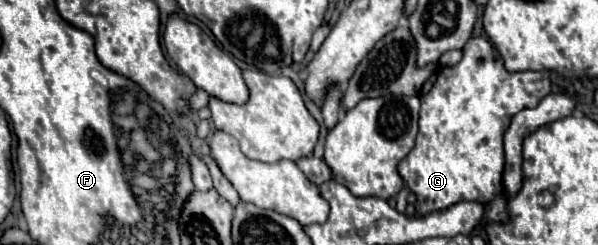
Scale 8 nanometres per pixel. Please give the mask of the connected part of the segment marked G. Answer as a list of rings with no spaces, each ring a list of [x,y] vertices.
[[[486,37],[470,39],[456,65],[440,67],[418,93],[422,107],[416,145],[398,165],[404,183],[416,193],[418,215],[450,203],[498,195],[502,135],[518,111],[536,107],[548,93],[550,71],[508,73]]]

